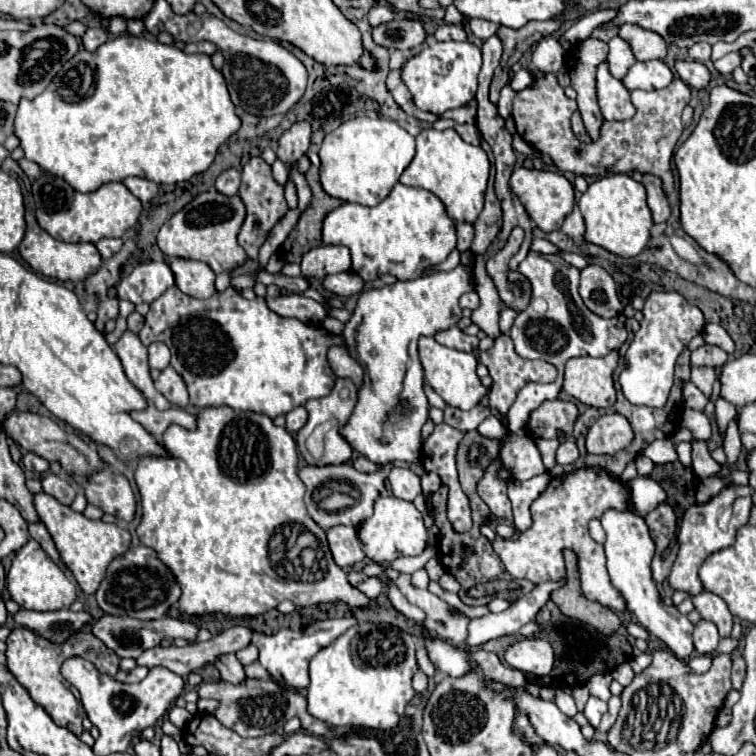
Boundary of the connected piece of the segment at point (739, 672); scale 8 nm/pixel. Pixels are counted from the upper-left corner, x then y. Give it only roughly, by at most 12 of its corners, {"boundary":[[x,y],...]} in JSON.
{"boundary":[[733,660],[733,690],[741,690],[745,678],[745,660]]}

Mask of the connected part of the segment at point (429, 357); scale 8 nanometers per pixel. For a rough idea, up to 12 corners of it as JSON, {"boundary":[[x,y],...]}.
{"boundary":[[419,338],[425,382],[449,404],[471,410],[487,394],[477,358]]}

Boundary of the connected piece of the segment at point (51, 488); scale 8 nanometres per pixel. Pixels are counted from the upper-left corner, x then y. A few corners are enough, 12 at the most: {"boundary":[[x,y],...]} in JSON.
{"boundary":[[47,474],[45,494],[69,506],[75,488],[63,476]]}

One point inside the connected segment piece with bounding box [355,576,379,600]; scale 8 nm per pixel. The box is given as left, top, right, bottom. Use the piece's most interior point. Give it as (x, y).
(370, 588)

